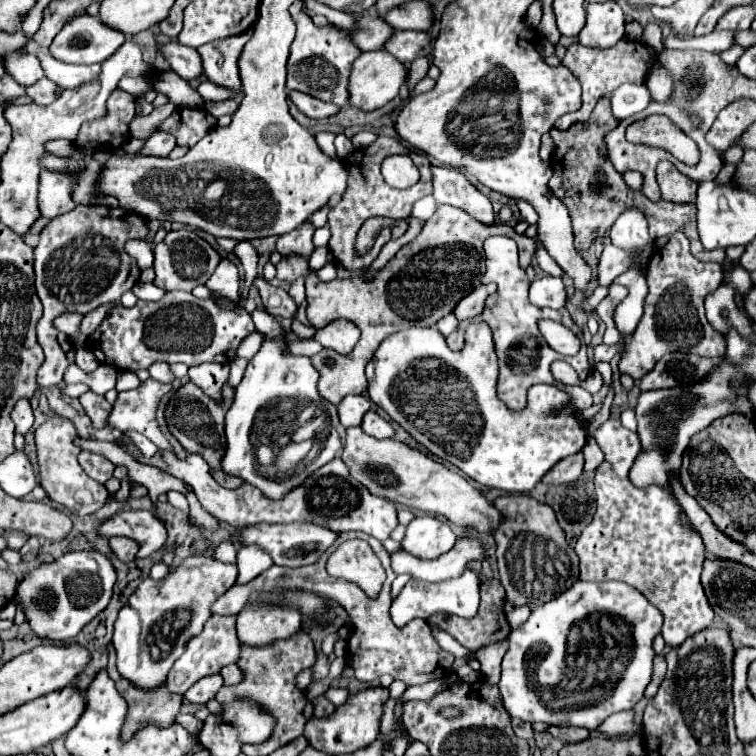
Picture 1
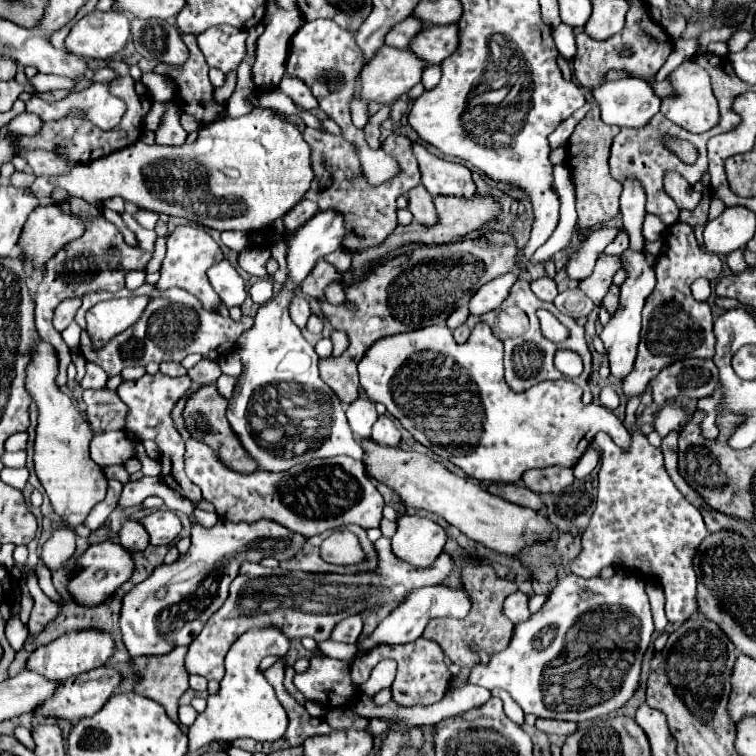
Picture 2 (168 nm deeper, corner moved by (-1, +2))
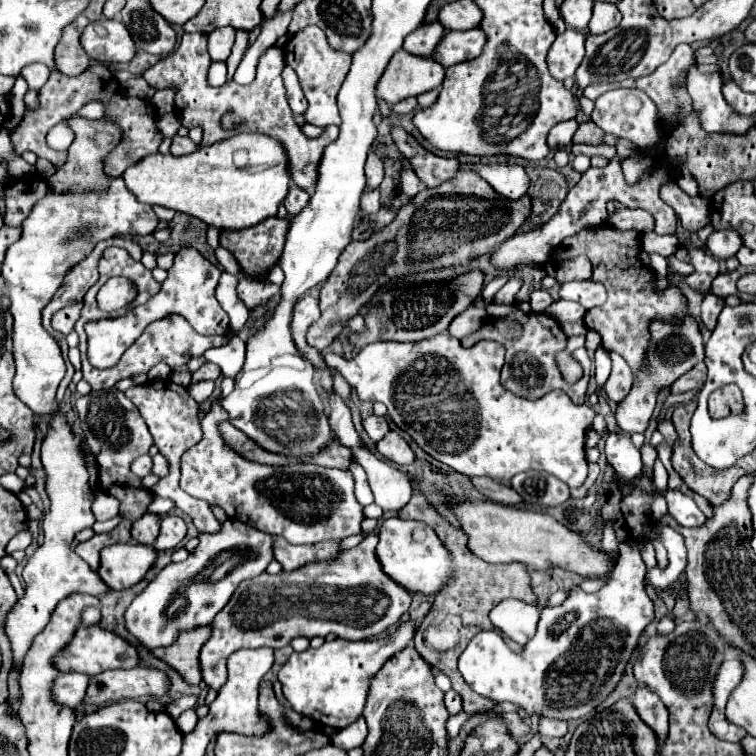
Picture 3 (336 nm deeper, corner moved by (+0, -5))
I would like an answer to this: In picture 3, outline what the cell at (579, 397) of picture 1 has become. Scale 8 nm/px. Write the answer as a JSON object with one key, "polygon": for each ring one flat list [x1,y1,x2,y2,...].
{"polygon":[[516,310,508,316,508,322,512,324,518,324,522,330,516,338,508,338,502,328,498,328,498,324,492,320,488,324,484,324,478,332,462,338,462,346,464,348,470,348,476,344,476,336,490,336,490,340,496,340,500,344,506,346,506,364,502,368,502,386,510,392,514,392,516,396,522,396,522,398,528,398,528,400,536,400,536,398,542,398,544,394,552,392,552,390,564,390,572,402,576,404,584,404,584,398,586,398,586,386,588,386,588,376,590,376,590,358,588,358,588,352,584,348,578,348,572,352,574,360,582,366,582,378,574,384,566,382,560,368,558,368,558,362,556,362,556,354,562,352,566,348,566,334,562,330,562,326,548,314,524,314,522,310]]}

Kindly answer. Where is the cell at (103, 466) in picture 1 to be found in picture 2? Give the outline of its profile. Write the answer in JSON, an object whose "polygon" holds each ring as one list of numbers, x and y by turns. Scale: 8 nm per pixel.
{"polygon":[[123,465,101,467,101,471,103,471,105,479,117,479,117,481,121,481,121,483,127,483,127,477,129,477,129,473,125,471,125,467,123,467]]}

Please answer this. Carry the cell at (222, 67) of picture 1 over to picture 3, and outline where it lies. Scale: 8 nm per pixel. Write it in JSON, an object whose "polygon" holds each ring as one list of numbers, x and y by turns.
{"polygon":[[224,26,222,30,216,30,216,32,210,32,208,36,208,52,212,56,212,60,226,60,230,56,230,50,232,50,232,44,234,44,234,36,236,36,236,30,230,28,230,26]]}

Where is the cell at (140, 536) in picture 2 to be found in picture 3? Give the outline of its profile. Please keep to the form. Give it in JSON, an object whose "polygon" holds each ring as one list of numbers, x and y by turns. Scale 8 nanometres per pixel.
{"polygon":[[146,512,140,520,134,522,132,526,132,538,140,544,152,544,158,538,158,530,160,530,160,514,152,514]]}

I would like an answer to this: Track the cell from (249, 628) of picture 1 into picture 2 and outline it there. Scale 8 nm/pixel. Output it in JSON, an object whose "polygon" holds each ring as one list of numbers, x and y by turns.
{"polygon":[[251,627,243,633,237,643,229,649,225,657,225,677,217,695,207,697,207,709,199,713,195,723,189,727,189,751,223,739,235,741,239,737,249,737,255,741,277,741,287,729,287,713,283,711,279,699,275,697,273,687,257,671,259,661,267,655,285,655,289,651,289,639,279,631,279,627]]}

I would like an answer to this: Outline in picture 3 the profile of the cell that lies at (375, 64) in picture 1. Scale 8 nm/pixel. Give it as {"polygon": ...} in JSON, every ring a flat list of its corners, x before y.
{"polygon":[[400,50,386,66,376,86,376,96,392,106,408,96,418,96,438,88,442,80,444,68,436,60]]}

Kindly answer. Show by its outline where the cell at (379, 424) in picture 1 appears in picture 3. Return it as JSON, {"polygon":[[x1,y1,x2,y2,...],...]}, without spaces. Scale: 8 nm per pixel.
{"polygon":[[390,430,388,434,386,434,386,438,384,440,380,440,378,444,376,444,376,448,378,448,378,452,384,456,384,458,388,458,388,460,392,460,392,462,396,462,396,464,412,464,414,460,416,460,416,454,414,454,414,450,408,446,408,442,398,434,398,432,394,432,394,430]]}

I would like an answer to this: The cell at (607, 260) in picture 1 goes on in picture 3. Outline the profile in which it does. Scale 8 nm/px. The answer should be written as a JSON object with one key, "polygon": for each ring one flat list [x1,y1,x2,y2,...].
{"polygon":[[562,282,560,284,560,298,562,300,572,300,578,302,580,306,584,306,586,310,596,308,600,304,606,302,606,288,600,286,598,282]]}

